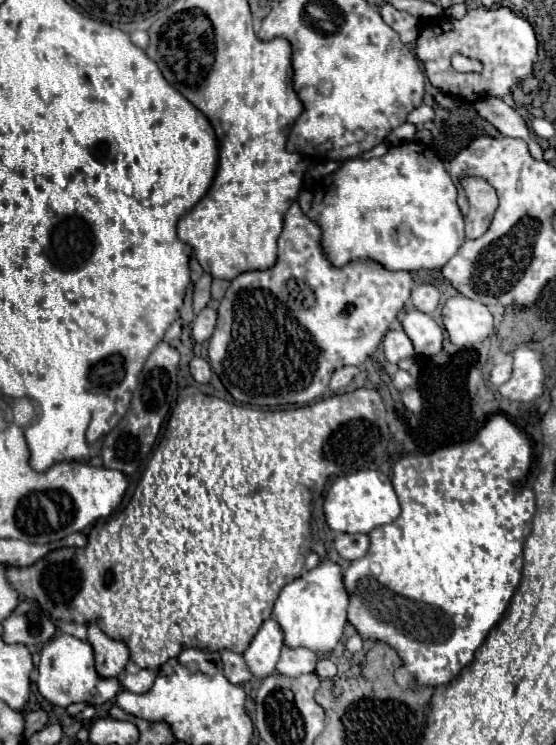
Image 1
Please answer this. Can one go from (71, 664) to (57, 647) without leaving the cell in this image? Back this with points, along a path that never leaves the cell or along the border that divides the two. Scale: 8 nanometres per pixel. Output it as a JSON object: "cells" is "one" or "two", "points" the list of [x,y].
{"cells":"one","points":[[65,654]]}

